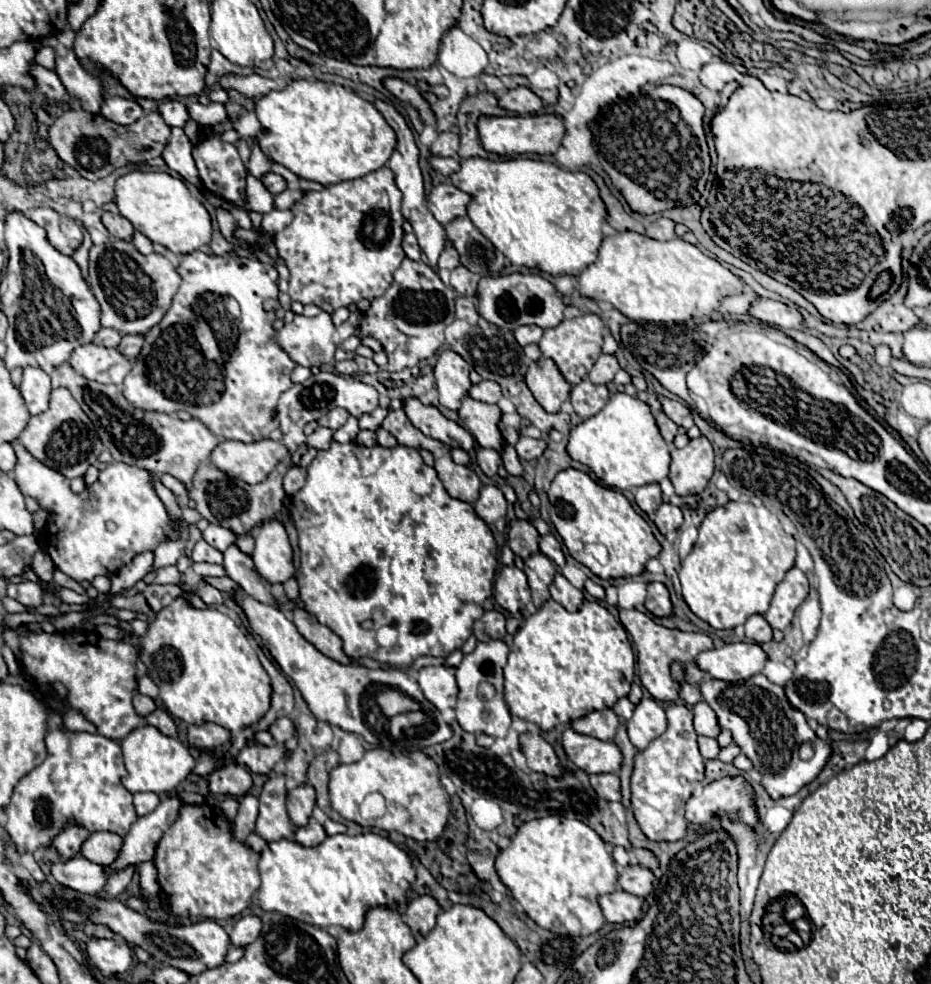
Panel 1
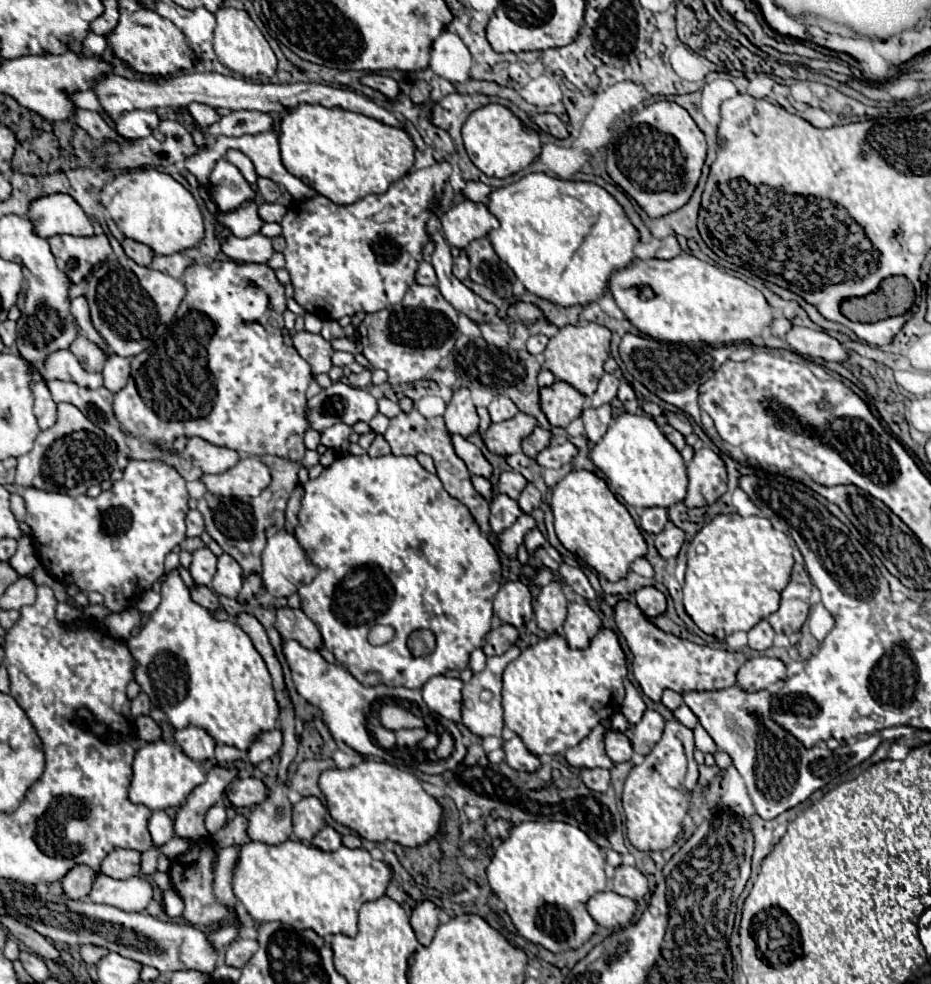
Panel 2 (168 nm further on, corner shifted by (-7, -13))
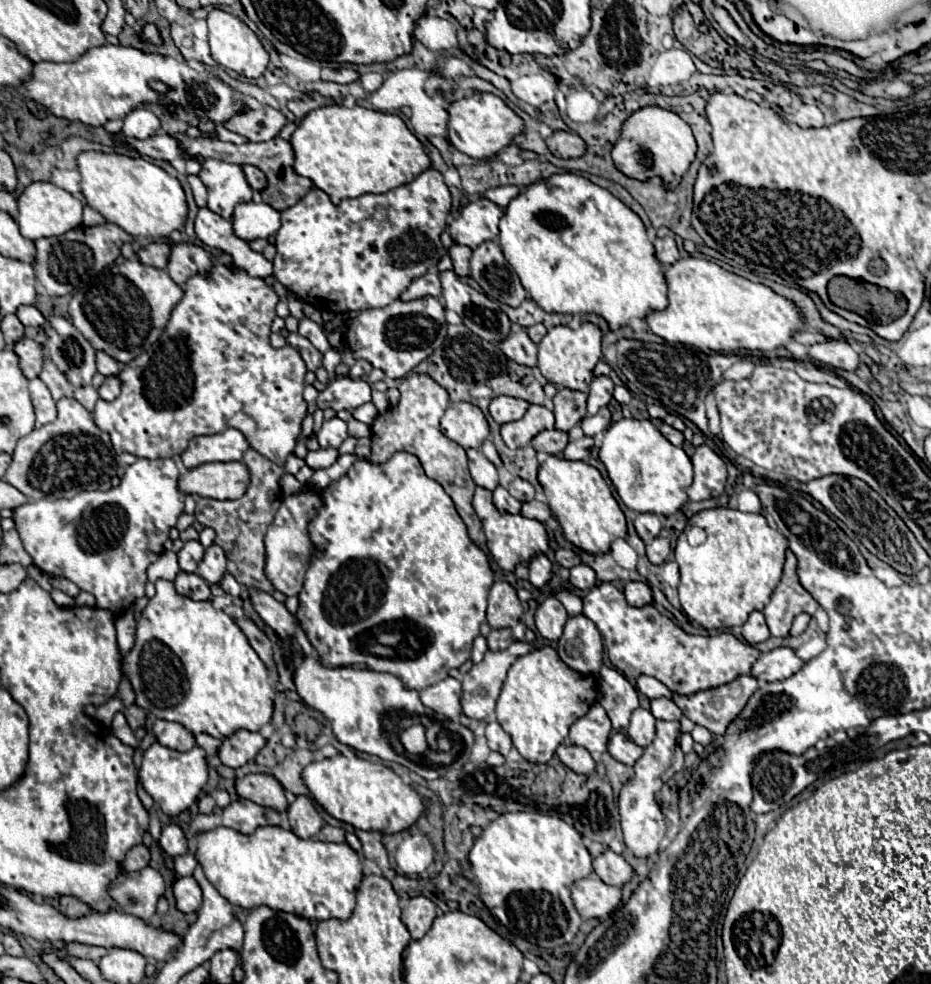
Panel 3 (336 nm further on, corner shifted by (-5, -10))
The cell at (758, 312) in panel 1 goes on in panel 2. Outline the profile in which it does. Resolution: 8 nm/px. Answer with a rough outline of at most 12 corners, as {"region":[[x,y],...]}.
{"region":[[792,327],[786,341],[802,357],[836,363],[848,351],[824,331]]}

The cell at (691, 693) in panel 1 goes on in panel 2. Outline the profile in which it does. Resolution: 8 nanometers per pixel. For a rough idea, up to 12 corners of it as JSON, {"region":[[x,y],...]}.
{"region":[[664,691],[660,699],[668,709],[682,705],[682,695]]}

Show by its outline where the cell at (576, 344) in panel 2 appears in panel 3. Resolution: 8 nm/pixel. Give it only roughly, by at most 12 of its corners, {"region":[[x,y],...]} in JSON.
{"region":[[554,326],[538,368],[560,388],[588,392],[602,332]]}

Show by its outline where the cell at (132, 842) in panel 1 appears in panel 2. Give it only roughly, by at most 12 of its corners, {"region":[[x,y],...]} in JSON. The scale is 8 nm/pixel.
{"region":[[214,765],[180,807],[178,837],[208,841],[204,815],[236,777]]}

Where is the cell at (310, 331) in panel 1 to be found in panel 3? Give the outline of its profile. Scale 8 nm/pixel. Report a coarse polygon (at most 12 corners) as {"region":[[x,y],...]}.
{"region":[[290,334],[290,346],[300,352],[308,370],[322,366],[322,352],[300,334]]}

